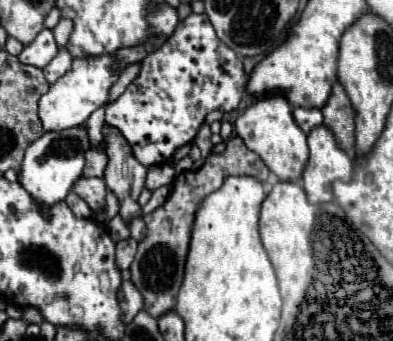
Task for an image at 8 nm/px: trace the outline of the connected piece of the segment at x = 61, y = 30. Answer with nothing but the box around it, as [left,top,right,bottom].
[53,18,73,46]

